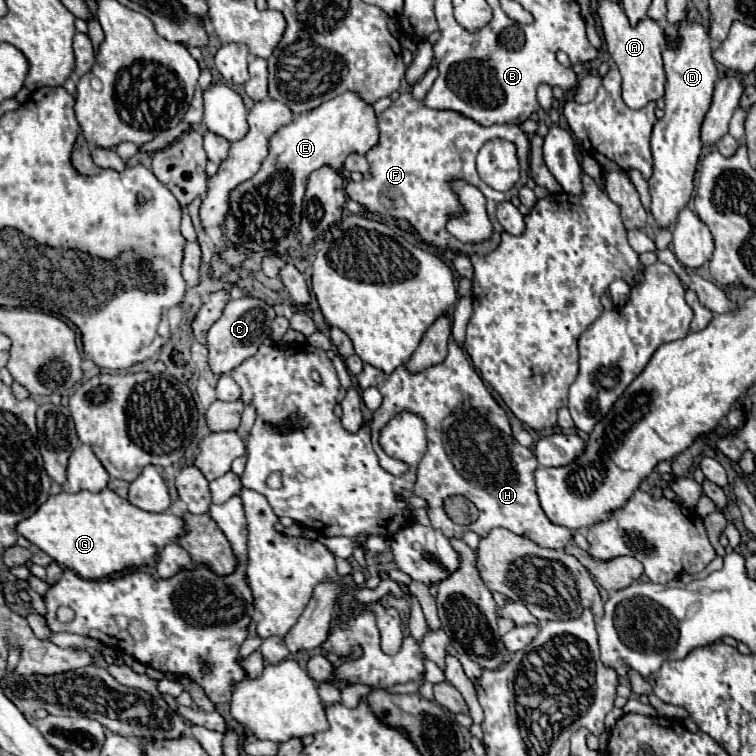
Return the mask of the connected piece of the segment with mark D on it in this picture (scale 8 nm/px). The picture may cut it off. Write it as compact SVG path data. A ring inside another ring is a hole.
M688 9L686 19L676 23L674 31L666 35L666 47L662 51L664 55L664 69L666 69L666 111L664 117L654 125L652 131L652 155L654 155L654 173L648 181L650 185L650 195L652 195L652 215L656 219L656 223L660 227L668 227L672 221L676 221L680 209L684 209L692 197L692 189L694 189L694 173L698 167L698 159L702 153L702 145L698 141L700 137L700 125L704 121L704 115L710 109L712 103L712 93L714 93L714 85L718 81L718 69L716 69L716 61L712 57L712 47L710 47L710 35L706 25L702 25L702 21L698 21L698 13Z

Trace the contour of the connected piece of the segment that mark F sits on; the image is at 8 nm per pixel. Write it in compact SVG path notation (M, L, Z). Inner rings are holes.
M402 93L380 117L378 117L378 131L380 139L378 145L372 147L366 153L368 165L370 165L370 179L364 179L360 183L348 183L346 193L352 201L362 203L370 213L392 217L392 219L404 219L412 225L414 235L436 249L452 249L460 251L464 255L488 255L492 253L500 243L502 225L496 221L496 205L502 201L508 201L512 197L512 191L498 193L492 187L488 187L476 171L474 159L480 151L480 147L488 139L506 139L511 141L517 149L518 163L522 169L520 181L514 189L522 187L528 179L530 141L526 133L518 125L492 125L482 127L454 111L436 111L422 105L422 101L416 101L410 93ZM464 179L470 185L478 187L482 195L486 197L486 211L494 225L494 235L490 241L482 245L466 245L460 243L456 237L452 237L446 231L446 223L452 213L460 209L460 215L464 213L464 207L458 205L458 197L454 195L450 181Z

